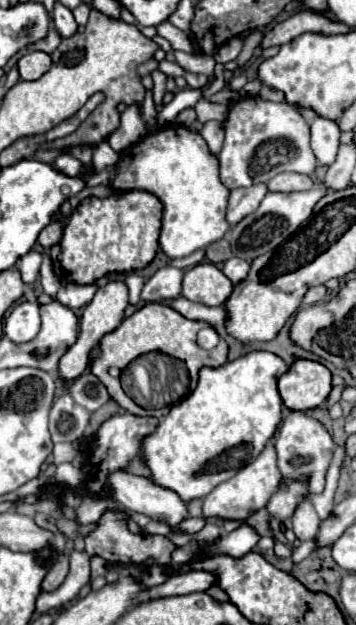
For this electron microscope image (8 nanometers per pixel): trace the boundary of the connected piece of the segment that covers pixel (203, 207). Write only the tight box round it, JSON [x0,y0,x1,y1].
[111,125,229,257]

